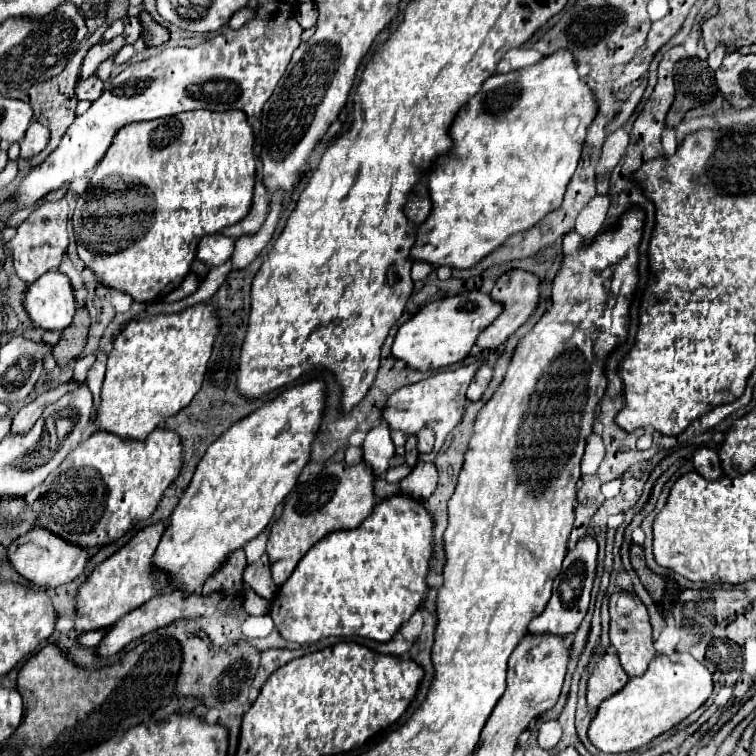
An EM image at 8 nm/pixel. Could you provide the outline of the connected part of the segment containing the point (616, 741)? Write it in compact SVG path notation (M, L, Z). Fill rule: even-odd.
M690 653L656 655L644 675L632 677L622 691L608 697L590 723L588 737L604 753L626 753L648 745L658 735L680 725L690 713L706 703L714 689L710 671Z

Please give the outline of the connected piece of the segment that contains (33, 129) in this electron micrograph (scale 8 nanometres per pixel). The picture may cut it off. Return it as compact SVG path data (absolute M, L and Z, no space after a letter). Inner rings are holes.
M34 121L34 123L28 127L28 133L24 135L24 139L22 139L22 143L20 143L22 159L30 159L30 157L38 155L38 153L46 147L48 139L50 139L48 127L44 127L44 125L40 125L40 123Z

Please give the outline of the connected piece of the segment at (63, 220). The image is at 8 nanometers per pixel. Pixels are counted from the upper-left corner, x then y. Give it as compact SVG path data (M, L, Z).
M56 201L46 203L44 207L36 209L20 227L14 239L6 241L6 247L12 251L16 275L26 283L32 285L38 277L48 271L56 271L62 263L62 255L68 249L68 203Z

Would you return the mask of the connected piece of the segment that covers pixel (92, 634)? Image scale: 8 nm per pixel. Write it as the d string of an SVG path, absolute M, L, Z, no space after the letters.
M104 627L104 629L89 631L79 637L79 643L86 648L97 646L112 627Z

